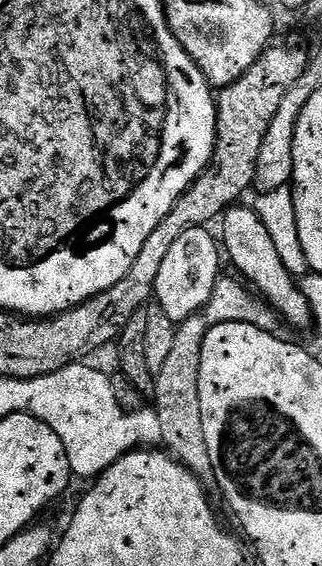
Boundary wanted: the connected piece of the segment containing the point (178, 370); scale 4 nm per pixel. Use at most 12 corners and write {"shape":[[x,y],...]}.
{"shape":[[202,313],[154,375],[166,453],[215,486],[201,420]]}

